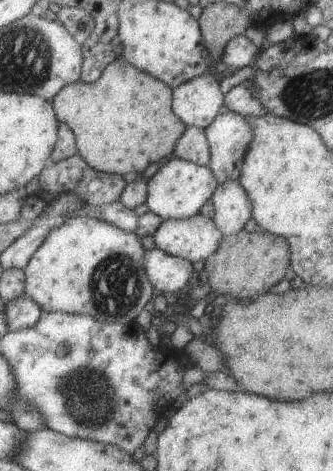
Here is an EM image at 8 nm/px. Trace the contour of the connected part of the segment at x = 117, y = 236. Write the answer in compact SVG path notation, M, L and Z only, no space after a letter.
M74 217L48 232L46 240L26 266L27 296L36 300L46 313L60 311L89 315L104 323L132 323L158 293L148 278L146 254L142 238L135 232L128 232L96 218Z

